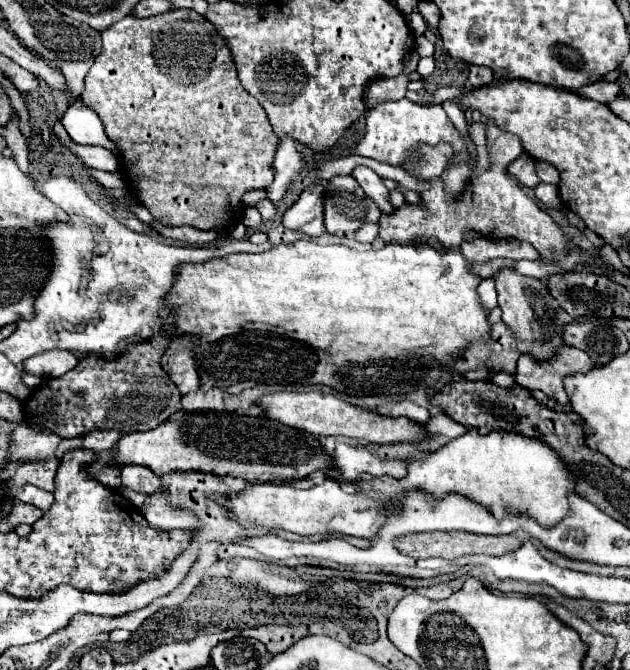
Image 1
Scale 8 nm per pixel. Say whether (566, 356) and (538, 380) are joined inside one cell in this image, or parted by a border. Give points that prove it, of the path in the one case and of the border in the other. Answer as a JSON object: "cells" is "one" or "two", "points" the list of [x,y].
{"cells":"one","points":[[540,381]]}

